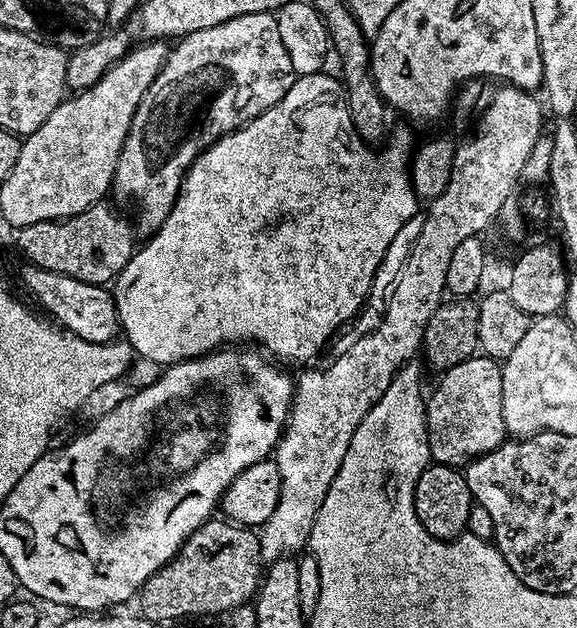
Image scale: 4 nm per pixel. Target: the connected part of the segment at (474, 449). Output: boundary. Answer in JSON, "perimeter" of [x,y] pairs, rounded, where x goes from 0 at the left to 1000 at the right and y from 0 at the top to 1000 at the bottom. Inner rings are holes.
{"perimeter":[[[825,564],[806,576],[773,588],[754,626],[737,637],[740,651],[740,718],[756,739],[808,742],[834,723],[847,723],[880,699],[875,666],[868,659],[867,575]]]}

